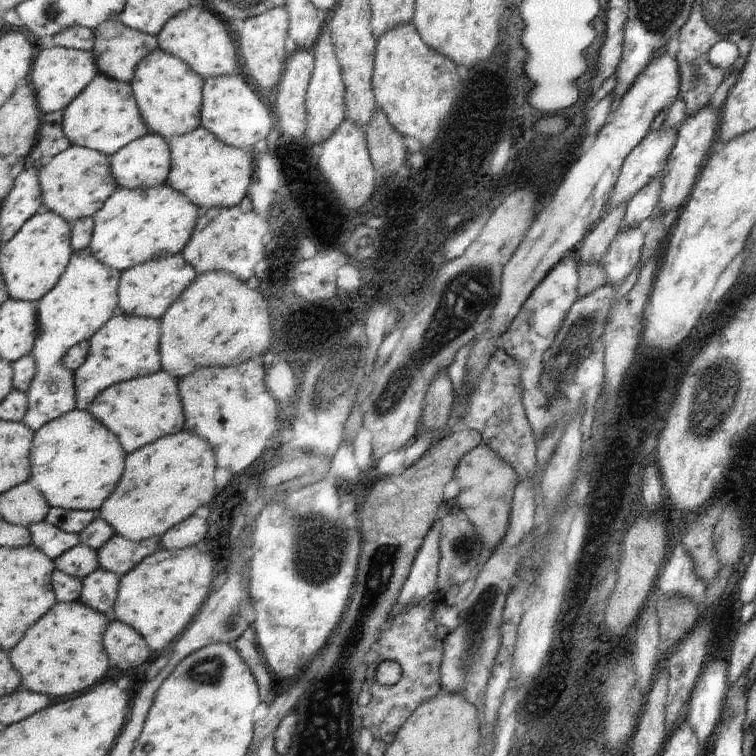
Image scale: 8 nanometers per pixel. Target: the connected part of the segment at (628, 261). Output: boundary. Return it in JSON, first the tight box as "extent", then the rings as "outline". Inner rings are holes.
{"extent":[602,226,643,287],"outline":[[[639,226],[617,230],[617,234],[611,238],[605,250],[602,261],[603,270],[611,286],[619,287],[633,272],[633,268],[639,262],[641,246],[643,246],[643,234]]]}

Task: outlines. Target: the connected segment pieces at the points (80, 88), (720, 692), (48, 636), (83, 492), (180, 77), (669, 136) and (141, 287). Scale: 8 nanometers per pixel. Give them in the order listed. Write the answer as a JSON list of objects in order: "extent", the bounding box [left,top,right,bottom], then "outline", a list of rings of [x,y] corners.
[{"extent":[30,47,99,113],"outline":[[[53,47],[42,49],[33,64],[30,82],[37,90],[37,100],[45,113],[64,111],[96,79],[99,74],[93,51]]]},{"extent":[684,659,728,751],"outline":[[[709,659],[705,660],[700,670],[697,682],[687,700],[684,720],[687,720],[689,728],[693,730],[701,751],[705,740],[713,734],[721,714],[721,706],[725,700],[728,666],[727,662]]]},{"extent":[9,602,111,696],"outline":[[[58,602],[25,633],[21,642],[9,651],[12,663],[22,676],[22,688],[47,696],[67,696],[89,690],[109,672],[109,656],[104,647],[105,632],[111,618],[79,602]]]},{"extent":[31,409,128,511],"outline":[[[75,409],[36,431],[31,480],[51,507],[98,511],[124,475],[128,453],[114,432],[89,411]]]},{"extent":[131,48,205,141],"outline":[[[157,48],[141,60],[131,84],[141,114],[153,133],[168,141],[175,136],[189,134],[202,126],[205,79],[181,58],[165,52],[163,48]]]},{"extent":[608,123,676,208],"outline":[[[663,123],[661,126],[655,130],[649,130],[635,146],[630,149],[629,154],[623,159],[619,174],[617,175],[617,180],[615,181],[615,186],[613,186],[613,192],[610,194],[608,200],[608,208],[615,208],[623,202],[627,202],[633,194],[639,192],[639,188],[643,188],[651,178],[659,176],[663,167],[665,166],[665,161],[673,143],[675,142],[676,129],[675,128],[663,128]]]},{"extent":[119,253,200,319],"outline":[[[182,253],[160,257],[137,265],[122,273],[120,278],[119,309],[131,316],[162,319],[169,306],[197,280],[200,273],[189,264]]]}]

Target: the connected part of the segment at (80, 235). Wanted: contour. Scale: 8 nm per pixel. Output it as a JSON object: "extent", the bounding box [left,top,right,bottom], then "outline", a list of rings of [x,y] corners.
{"extent":[41,144,119,251],"outline":[[[73,144],[50,161],[41,162],[45,209],[63,216],[71,224],[74,251],[90,248],[94,235],[94,216],[119,189],[112,168],[112,161],[107,154]]]}

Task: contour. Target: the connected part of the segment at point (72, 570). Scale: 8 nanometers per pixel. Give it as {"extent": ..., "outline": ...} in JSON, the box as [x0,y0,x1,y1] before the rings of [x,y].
{"extent":[56,544,101,580],"outline":[[[79,544],[68,550],[63,556],[56,558],[56,568],[83,580],[101,568],[98,551],[91,547]]]}

